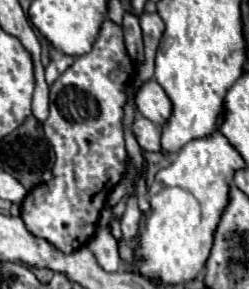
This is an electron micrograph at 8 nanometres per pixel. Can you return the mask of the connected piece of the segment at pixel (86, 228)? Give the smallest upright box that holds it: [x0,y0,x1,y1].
[22,20,134,254]

